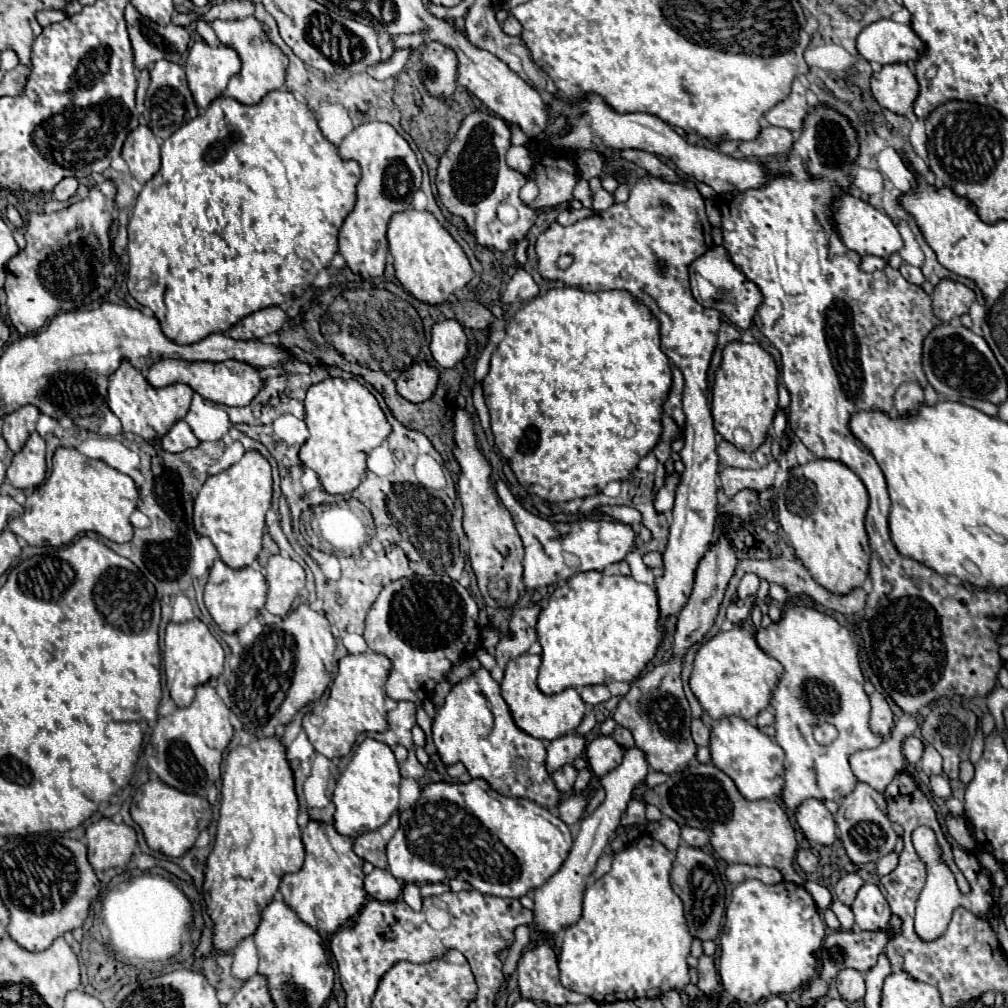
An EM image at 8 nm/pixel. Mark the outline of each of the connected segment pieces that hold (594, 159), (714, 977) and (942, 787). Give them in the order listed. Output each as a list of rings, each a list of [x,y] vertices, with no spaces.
[[[584,152],[578,160],[578,170],[580,170],[580,176],[584,180],[590,180],[590,178],[596,178],[600,176],[600,170],[602,170],[602,164],[604,164],[604,156],[600,152]]]
[[[702,954],[698,958],[698,988],[704,992],[704,994],[710,994],[716,986],[718,986],[718,972],[714,968],[714,958],[712,956],[706,956]]]
[[[936,776],[930,778],[930,788],[936,796],[940,798],[950,798],[950,780],[946,776]]]

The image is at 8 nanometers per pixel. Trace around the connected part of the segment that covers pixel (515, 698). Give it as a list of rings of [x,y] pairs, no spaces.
[[[522,654],[514,660],[508,662],[506,672],[504,672],[504,680],[500,684],[502,688],[502,698],[506,700],[514,724],[540,740],[556,740],[568,732],[574,732],[576,726],[582,722],[584,716],[584,702],[580,698],[580,694],[574,688],[566,688],[562,694],[552,694],[546,696],[538,690],[536,686],[536,676],[538,676],[538,669],[541,664],[541,656],[532,656],[532,654]]]

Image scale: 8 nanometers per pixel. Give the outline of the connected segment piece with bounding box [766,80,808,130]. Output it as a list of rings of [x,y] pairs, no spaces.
[[[794,80],[792,92],[786,100],[778,102],[774,108],[766,112],[766,120],[772,126],[788,128],[788,130],[800,130],[802,122],[808,114],[808,102],[806,102],[806,88],[800,80]]]

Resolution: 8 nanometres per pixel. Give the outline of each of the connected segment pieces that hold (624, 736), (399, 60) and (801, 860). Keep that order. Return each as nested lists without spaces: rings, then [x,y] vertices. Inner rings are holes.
[[[616,726],[612,738],[614,738],[622,748],[630,748],[630,746],[634,744],[634,736],[632,736],[632,732],[630,732],[628,728],[622,728],[622,726]]]
[[[406,50],[396,52],[396,54],[394,54],[394,58],[390,58],[388,62],[382,62],[380,66],[370,68],[370,76],[372,76],[372,78],[376,78],[376,80],[388,80],[388,78],[396,76],[396,74],[404,68],[406,60],[408,60],[408,52],[406,52]]]
[[[798,850],[798,864],[800,864],[800,868],[806,872],[806,874],[810,874],[810,872],[816,872],[818,870],[818,858],[814,856],[814,852],[812,850]]]

